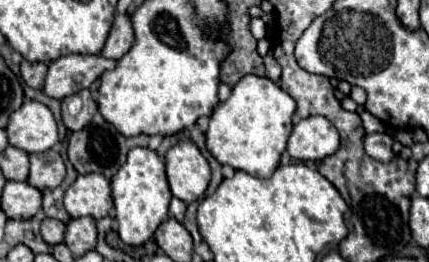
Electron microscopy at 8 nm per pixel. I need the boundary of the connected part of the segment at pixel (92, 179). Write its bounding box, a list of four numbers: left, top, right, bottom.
[65,173,113,219]

